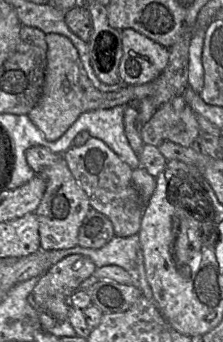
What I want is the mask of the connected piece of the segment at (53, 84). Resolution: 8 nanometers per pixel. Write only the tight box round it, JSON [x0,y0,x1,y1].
[27,33,154,141]

